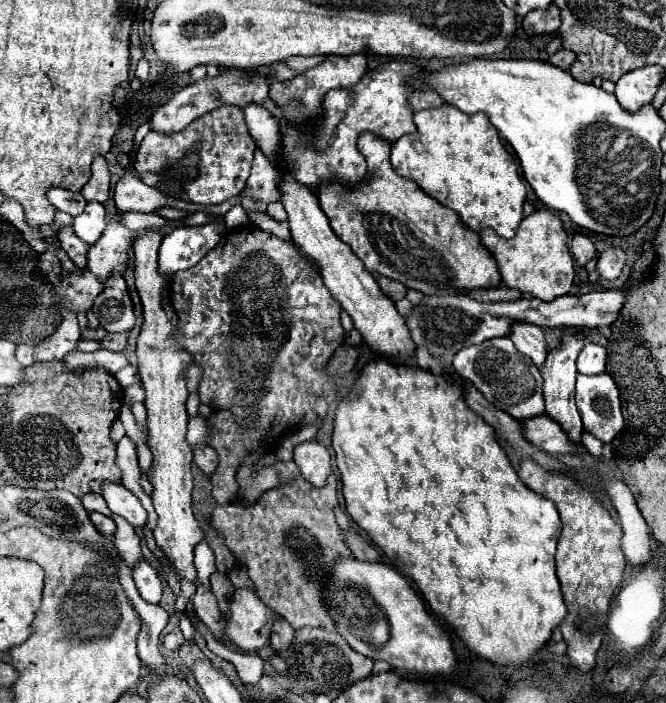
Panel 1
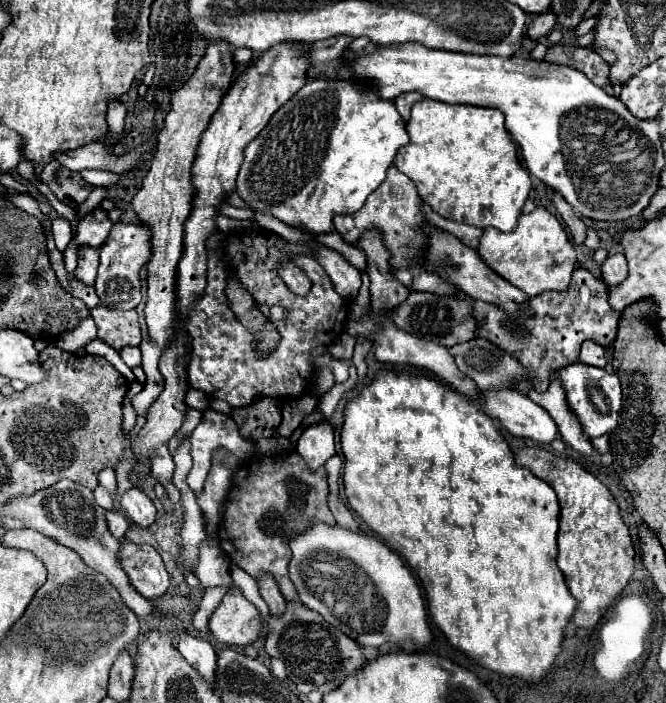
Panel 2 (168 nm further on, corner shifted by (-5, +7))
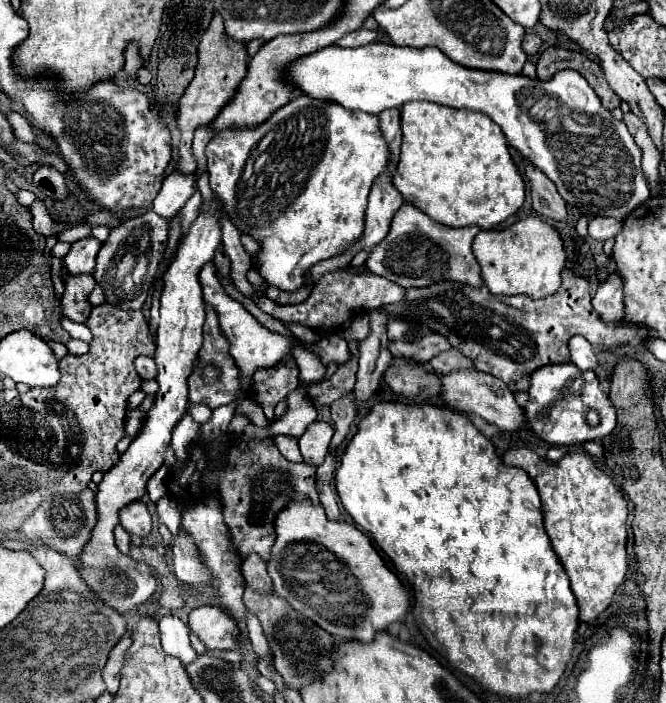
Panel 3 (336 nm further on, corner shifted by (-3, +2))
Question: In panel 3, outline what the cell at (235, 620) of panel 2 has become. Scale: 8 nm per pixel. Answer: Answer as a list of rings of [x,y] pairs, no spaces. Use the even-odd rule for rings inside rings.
[[[207,605],[193,609],[187,625],[207,649],[227,651],[239,645],[239,627],[235,625],[235,619],[221,607]]]

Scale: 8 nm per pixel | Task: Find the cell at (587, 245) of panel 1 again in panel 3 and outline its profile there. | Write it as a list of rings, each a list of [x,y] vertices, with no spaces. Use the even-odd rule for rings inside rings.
[[[525,161],[525,175],[527,175],[529,187],[531,187],[533,209],[539,215],[551,217],[555,221],[567,221],[565,201],[557,193],[555,185],[549,181],[549,177],[541,169],[537,169],[533,163],[529,163],[529,161]]]

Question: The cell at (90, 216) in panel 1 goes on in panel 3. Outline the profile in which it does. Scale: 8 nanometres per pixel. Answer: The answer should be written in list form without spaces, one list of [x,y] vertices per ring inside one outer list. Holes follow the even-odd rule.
[[[93,237],[75,241],[71,245],[71,251],[63,259],[67,263],[68,273],[72,275],[93,274],[99,247],[101,247],[101,241]]]

